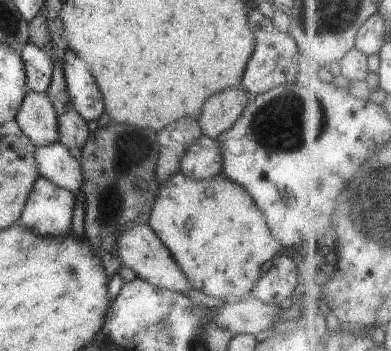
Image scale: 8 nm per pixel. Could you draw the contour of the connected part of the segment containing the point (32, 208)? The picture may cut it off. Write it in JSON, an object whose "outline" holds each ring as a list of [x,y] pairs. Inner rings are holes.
{"outline":[[[39,178],[34,184],[18,223],[37,236],[67,236],[72,233],[76,195]]]}

